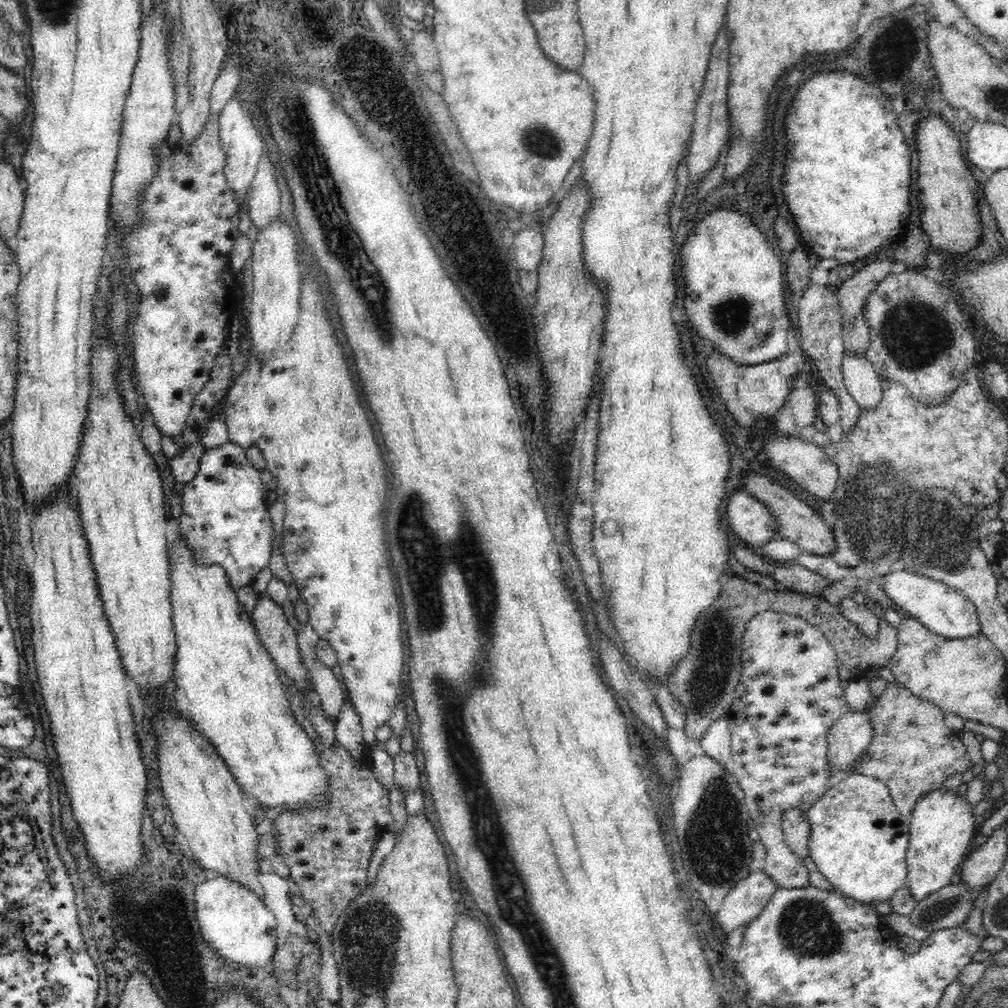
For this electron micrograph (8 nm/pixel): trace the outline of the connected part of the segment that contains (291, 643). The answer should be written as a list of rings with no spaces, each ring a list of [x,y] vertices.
[[[258,595],[258,604],[254,607],[252,619],[260,641],[262,641],[263,646],[267,649],[271,660],[277,664],[278,671],[282,677],[290,678],[290,680],[294,679],[298,687],[305,685],[303,684],[305,681],[305,670],[299,664],[300,656],[298,654],[297,632],[288,624],[282,606],[274,602],[268,595]]]

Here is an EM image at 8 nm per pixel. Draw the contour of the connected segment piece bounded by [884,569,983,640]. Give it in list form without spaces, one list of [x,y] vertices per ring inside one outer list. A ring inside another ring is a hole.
[[[906,569],[886,574],[884,590],[901,614],[916,618],[925,628],[950,640],[967,640],[983,633],[978,612],[958,590]]]

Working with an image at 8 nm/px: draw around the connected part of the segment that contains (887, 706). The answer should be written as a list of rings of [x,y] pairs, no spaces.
[[[888,682],[872,703],[874,738],[855,762],[853,772],[881,780],[902,814],[910,816],[918,800],[926,792],[938,790],[948,776],[960,772],[968,775],[972,764],[968,752],[956,731],[950,730],[944,723],[946,712],[941,708],[917,698],[895,682]]]

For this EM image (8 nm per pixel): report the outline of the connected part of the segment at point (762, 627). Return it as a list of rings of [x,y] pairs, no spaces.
[[[762,611],[760,614],[756,614],[756,616],[748,622],[748,626],[746,626],[746,630],[744,630],[741,636],[740,644],[742,652],[741,677],[733,703],[727,714],[731,733],[731,759],[733,760],[730,771],[734,774],[740,788],[744,791],[744,802],[746,802],[746,807],[748,807],[748,813],[750,813],[750,818],[755,823],[760,841],[766,848],[766,858],[764,860],[766,863],[764,864],[766,875],[770,875],[778,887],[804,888],[804,886],[810,885],[809,877],[811,872],[806,869],[801,858],[796,856],[785,843],[781,823],[784,817],[784,810],[788,810],[788,808],[798,808],[802,802],[810,802],[810,800],[822,798],[822,794],[826,792],[826,784],[830,784],[830,780],[834,778],[832,768],[830,768],[830,761],[828,761],[827,736],[830,734],[831,727],[836,723],[836,720],[840,718],[840,715],[846,708],[846,693],[844,693],[844,688],[842,688],[839,675],[839,661],[837,660],[833,644],[824,636],[824,633],[818,628],[808,624],[806,620],[798,616],[791,616],[790,614],[780,614],[772,611]]]

